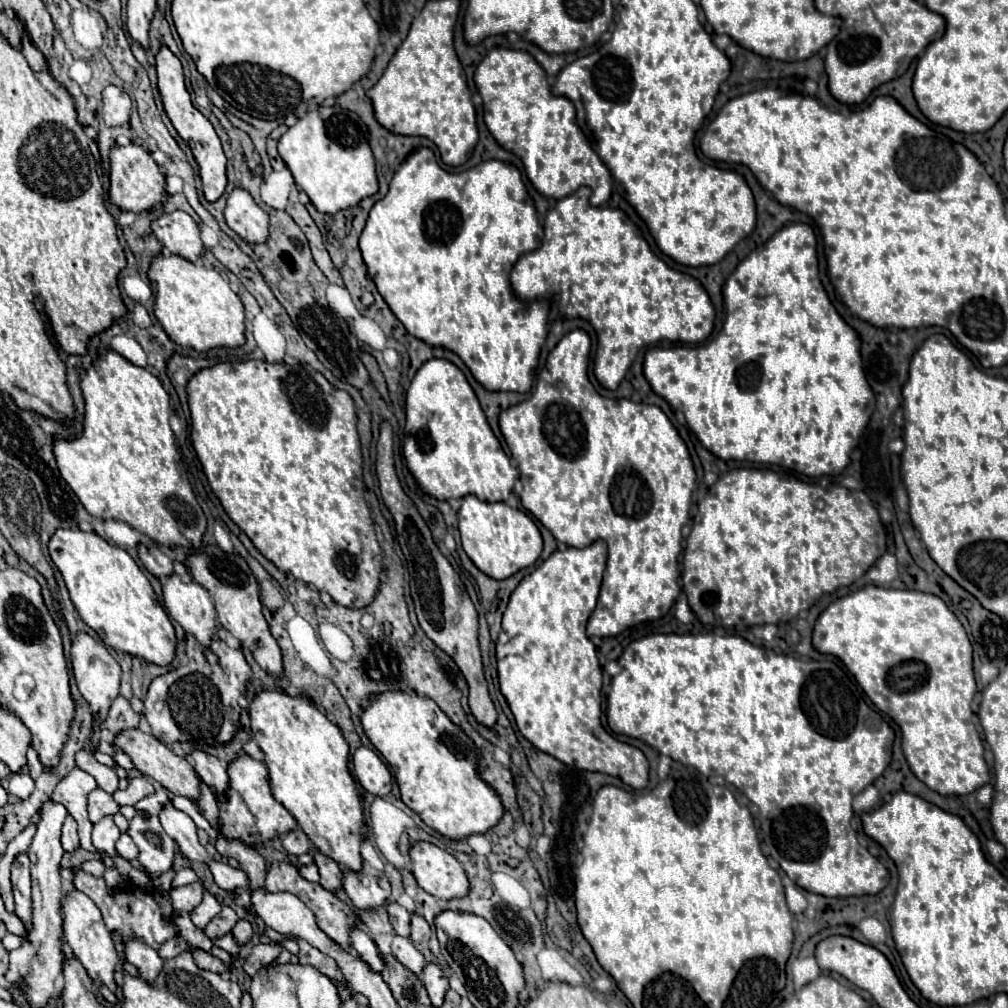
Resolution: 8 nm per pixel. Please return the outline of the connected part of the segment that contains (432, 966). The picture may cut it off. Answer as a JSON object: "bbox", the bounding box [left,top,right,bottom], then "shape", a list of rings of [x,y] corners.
{"bbox":[423,963,449,1007],"shape":[[[429,963],[425,967],[423,983],[425,983],[427,993],[431,997],[431,1003],[435,1007],[441,1007],[441,1003],[445,999],[445,991],[449,989],[449,979],[447,979],[447,975],[441,971],[441,967],[437,963]]]}

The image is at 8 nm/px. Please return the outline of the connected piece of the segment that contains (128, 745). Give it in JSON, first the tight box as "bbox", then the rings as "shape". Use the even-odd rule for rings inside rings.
{"bbox":[115,729,201,803],"shape":[[[129,729],[129,731],[123,731],[123,733],[119,733],[119,735],[115,737],[115,747],[121,749],[121,751],[125,751],[125,753],[133,759],[135,767],[137,767],[143,775],[147,775],[147,777],[151,777],[153,781],[161,783],[161,785],[163,785],[165,789],[169,789],[173,795],[181,795],[181,797],[187,797],[187,799],[191,799],[193,803],[197,803],[199,793],[201,793],[201,777],[197,775],[197,771],[193,769],[193,765],[191,765],[185,757],[175,755],[175,753],[173,753],[167,745],[163,745],[159,739],[155,739],[153,735],[147,735],[147,733],[143,733],[143,731],[139,731],[139,729]]]}

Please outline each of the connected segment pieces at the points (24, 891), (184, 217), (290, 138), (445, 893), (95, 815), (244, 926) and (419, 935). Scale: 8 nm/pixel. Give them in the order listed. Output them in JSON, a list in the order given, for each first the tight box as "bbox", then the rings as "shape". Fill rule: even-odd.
[{"bbox":[11,853,31,929],"shape":[[[19,853],[11,867],[11,883],[15,897],[15,915],[23,921],[25,929],[31,929],[31,877],[29,877],[29,857]]]},{"bbox":[151,211,203,263],"shape":[[[173,211],[151,223],[153,233],[165,245],[167,251],[179,255],[187,261],[197,263],[203,255],[203,243],[199,235],[199,225],[185,211]]]},{"bbox":[279,105,379,215],"shape":[[[339,105],[311,111],[299,119],[297,125],[289,127],[279,139],[279,155],[321,213],[333,215],[353,207],[361,199],[375,195],[379,189],[375,159],[369,147],[369,129],[359,115]]]},{"bbox":[409,843,469,901],"shape":[[[417,843],[413,845],[409,857],[413,875],[427,893],[443,901],[461,899],[469,893],[467,873],[451,853],[431,843]]]},{"bbox":[89,787,119,823],"shape":[[[101,787],[93,789],[89,793],[89,821],[97,823],[105,815],[113,815],[113,813],[119,813],[119,803]]]},{"bbox":[233,919,253,945],"shape":[[[241,919],[241,921],[233,927],[233,935],[235,935],[235,939],[237,939],[239,945],[245,945],[245,943],[251,939],[251,935],[253,935],[253,925],[251,925],[247,919]]]},{"bbox":[411,915,431,943],"shape":[[[411,915],[411,941],[419,943],[421,939],[429,939],[431,937],[431,927],[429,923],[421,917],[421,915]]]}]

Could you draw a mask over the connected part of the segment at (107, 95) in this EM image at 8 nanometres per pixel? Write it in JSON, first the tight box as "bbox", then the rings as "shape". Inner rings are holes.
{"bbox":[103,85,131,127],"shape":[[[109,85],[103,91],[103,115],[109,127],[127,125],[131,115],[131,97],[123,89]]]}

